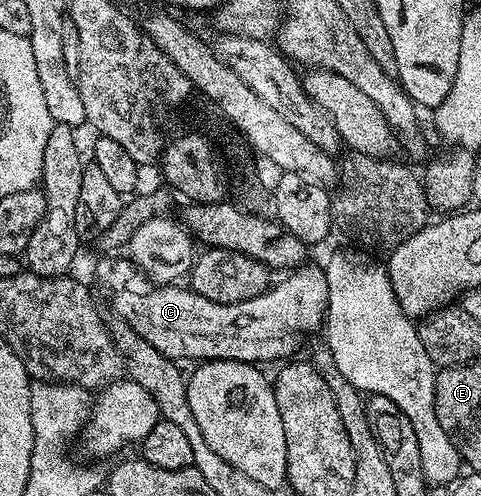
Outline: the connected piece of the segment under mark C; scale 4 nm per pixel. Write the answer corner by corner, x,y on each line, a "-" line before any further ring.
306,263
287,275
277,286
275,284
258,297
230,303
210,301
176,283
157,285
142,275
138,277
144,283
140,299
120,299
115,288
110,303
120,313
121,322
177,363
182,359
222,359
265,365
268,361
282,361
293,356
290,354
298,345
298,335
319,328
327,314
327,277
320,265

